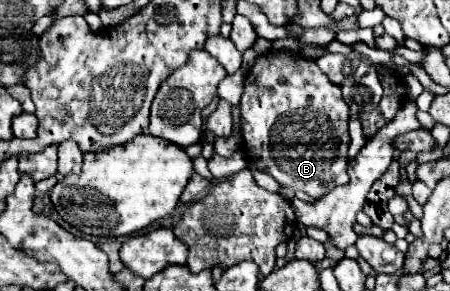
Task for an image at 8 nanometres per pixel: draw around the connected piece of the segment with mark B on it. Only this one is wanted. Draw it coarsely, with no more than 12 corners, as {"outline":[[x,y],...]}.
{"outline":[[263,54],[243,152],[311,198],[347,184],[349,108],[305,56]]}

